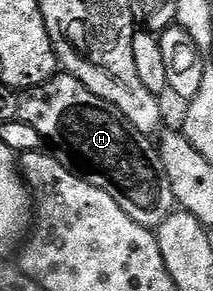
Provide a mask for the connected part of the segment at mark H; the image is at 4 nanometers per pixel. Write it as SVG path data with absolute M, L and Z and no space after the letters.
M58 74L22 95L20 101L17 119L27 122L27 126L35 126L64 168L70 168L79 178L91 182L91 186L99 186L99 190L111 194L135 222L156 230L175 211L171 182L158 145L135 130L111 102L103 102L103 98L91 94L79 78Z

